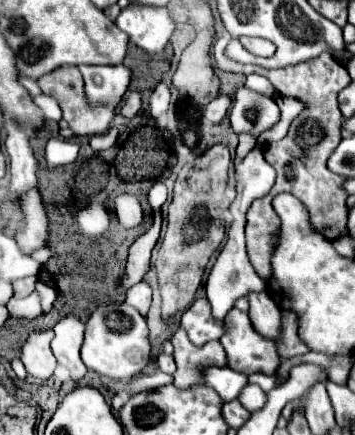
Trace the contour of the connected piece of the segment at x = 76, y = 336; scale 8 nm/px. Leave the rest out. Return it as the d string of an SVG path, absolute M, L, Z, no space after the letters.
M65 316L53 328L55 332L55 338L51 342L53 354L59 364L69 368L73 380L81 380L87 372L87 366L79 356L79 350L83 344L83 330L85 330L85 324L81 324L75 316Z

